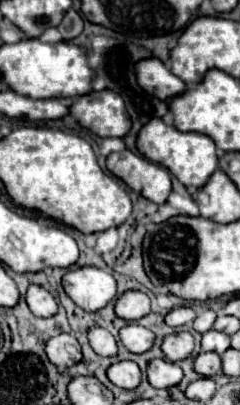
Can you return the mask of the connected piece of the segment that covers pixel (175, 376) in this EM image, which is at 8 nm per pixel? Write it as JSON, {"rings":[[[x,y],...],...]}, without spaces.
{"rings":[[[152,359],[146,367],[146,377],[152,387],[172,387],[180,383],[182,369],[172,361]]]}

